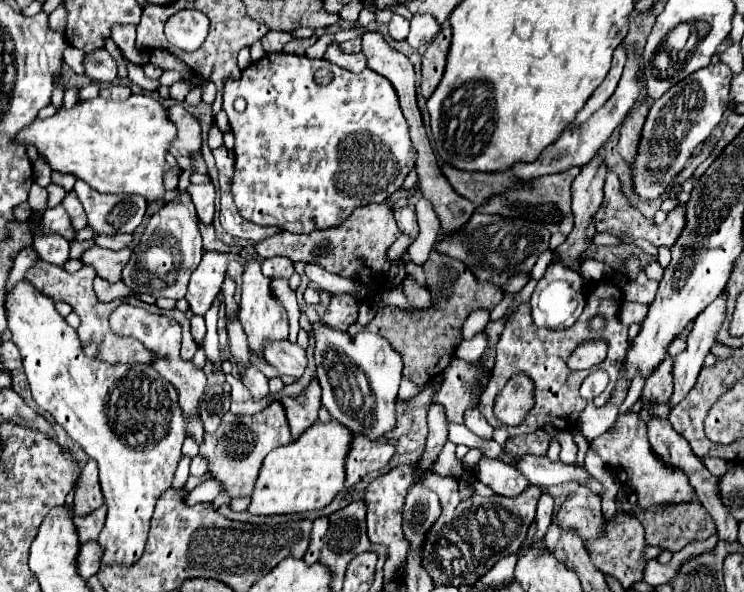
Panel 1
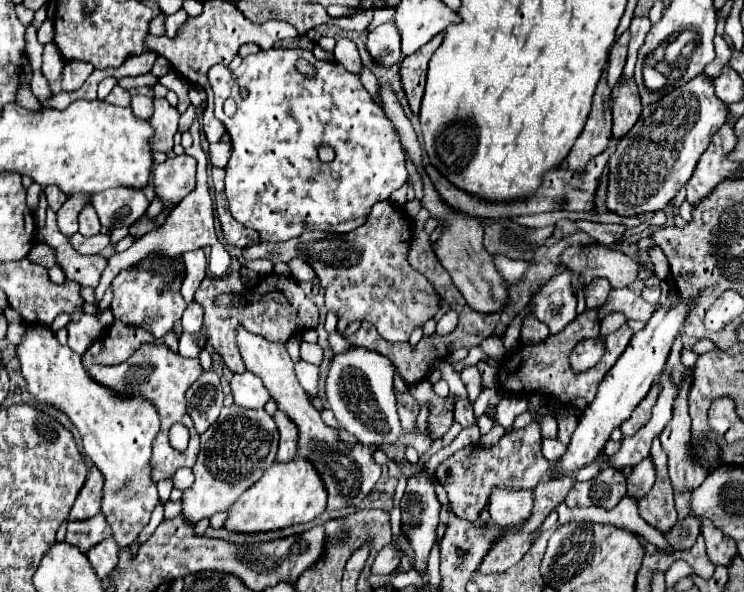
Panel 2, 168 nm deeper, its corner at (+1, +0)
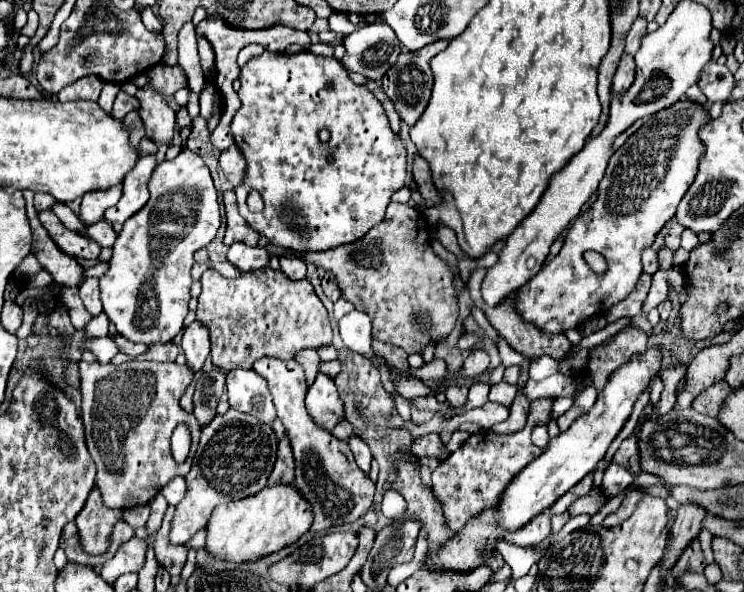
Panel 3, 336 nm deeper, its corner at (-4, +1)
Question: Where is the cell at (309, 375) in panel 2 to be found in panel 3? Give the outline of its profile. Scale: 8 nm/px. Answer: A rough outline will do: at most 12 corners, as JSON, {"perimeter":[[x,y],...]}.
{"perimeter":[[320,373],[306,395],[308,415],[332,431],[344,403],[330,377]]}

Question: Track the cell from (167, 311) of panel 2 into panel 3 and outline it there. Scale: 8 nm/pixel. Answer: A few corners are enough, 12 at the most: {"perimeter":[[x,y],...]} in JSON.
{"perimeter":[[190,149],[152,173],[100,277],[120,335],[184,329],[194,253],[216,237],[210,171]]}

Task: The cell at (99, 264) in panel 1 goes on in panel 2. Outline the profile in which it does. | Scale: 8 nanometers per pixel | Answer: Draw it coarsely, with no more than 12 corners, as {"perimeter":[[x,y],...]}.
{"perimeter":[[47,208],[41,242],[57,252],[65,276],[97,286],[107,266],[103,256],[79,254],[59,234],[55,212]]}

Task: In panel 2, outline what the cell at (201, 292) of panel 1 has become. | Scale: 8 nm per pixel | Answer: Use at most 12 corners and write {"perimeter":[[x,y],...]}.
{"perimeter":[[191,300],[183,312],[183,330],[195,334],[199,346],[205,340],[199,336],[203,324],[201,304]]}

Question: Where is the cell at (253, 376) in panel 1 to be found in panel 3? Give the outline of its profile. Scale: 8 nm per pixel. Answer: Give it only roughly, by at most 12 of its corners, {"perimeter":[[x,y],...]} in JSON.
{"perimeter":[[232,369],[226,379],[232,409],[272,425],[276,409],[264,377]]}

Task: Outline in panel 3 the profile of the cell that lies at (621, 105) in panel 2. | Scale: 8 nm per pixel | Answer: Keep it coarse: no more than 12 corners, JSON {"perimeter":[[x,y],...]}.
{"perimeter":[[622,55],[612,91],[622,93],[634,81],[634,57]]}

